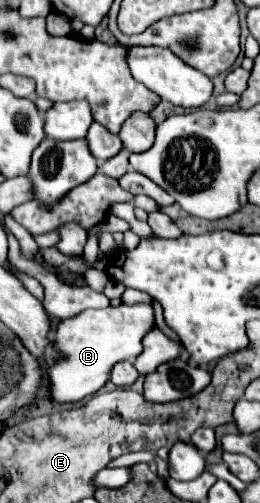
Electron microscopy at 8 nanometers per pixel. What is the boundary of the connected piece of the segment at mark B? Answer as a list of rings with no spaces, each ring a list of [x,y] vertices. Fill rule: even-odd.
[[[120,304],[108,306],[104,310],[84,310],[82,314],[62,320],[56,328],[54,340],[54,358],[50,360],[50,384],[52,384],[52,398],[56,402],[74,402],[98,392],[110,378],[110,368],[124,360],[134,360],[142,352],[142,338],[154,328],[154,310],[152,304]]]

